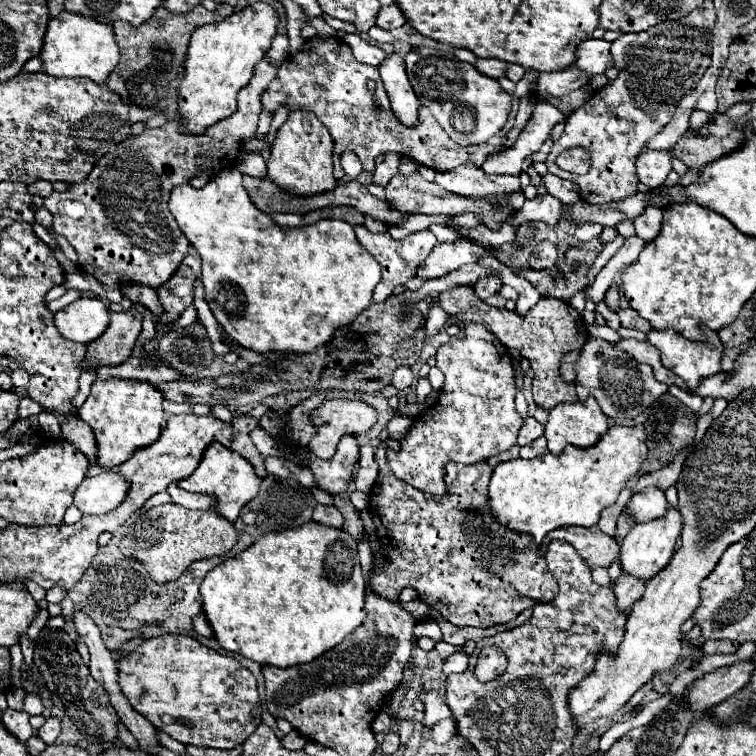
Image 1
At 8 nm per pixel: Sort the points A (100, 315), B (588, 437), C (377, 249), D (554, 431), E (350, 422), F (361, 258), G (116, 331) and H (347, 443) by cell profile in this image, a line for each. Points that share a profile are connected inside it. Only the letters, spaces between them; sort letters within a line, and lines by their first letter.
A
B D
C
E
F
G
H

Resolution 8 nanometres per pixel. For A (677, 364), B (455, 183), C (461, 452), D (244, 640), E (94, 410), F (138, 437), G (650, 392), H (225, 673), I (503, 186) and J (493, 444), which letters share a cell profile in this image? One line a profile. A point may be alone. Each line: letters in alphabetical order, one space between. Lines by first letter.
A
B I
C J
D
E F
G
H

